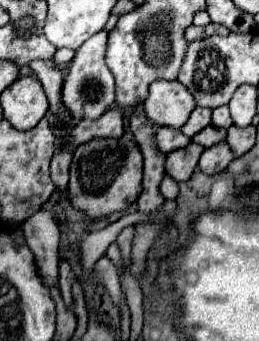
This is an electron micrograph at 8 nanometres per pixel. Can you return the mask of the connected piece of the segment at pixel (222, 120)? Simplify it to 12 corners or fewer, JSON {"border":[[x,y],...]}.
{"border":[[227,106],[213,110],[213,124],[229,128],[233,124]]}

